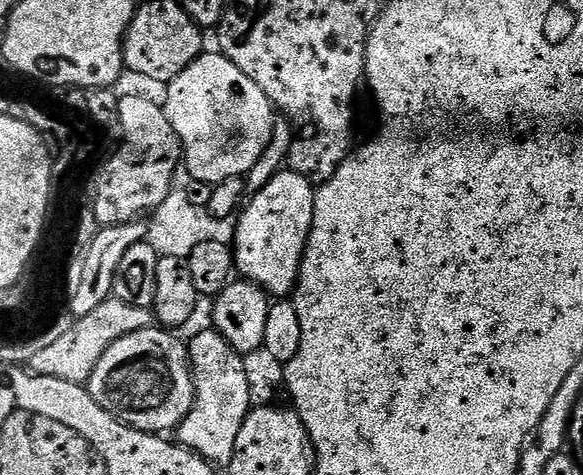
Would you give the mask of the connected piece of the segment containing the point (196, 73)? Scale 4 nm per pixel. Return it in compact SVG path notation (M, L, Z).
M215 50L204 51L198 56L177 79L166 85L167 100L165 107L169 122L173 122L173 130L177 130L179 140L183 144L185 168L188 168L190 179L200 180L211 185L220 184L234 176L246 177L257 166L261 154L271 141L277 121L277 109L271 100L249 78L249 74L241 74L241 70L228 56Z

